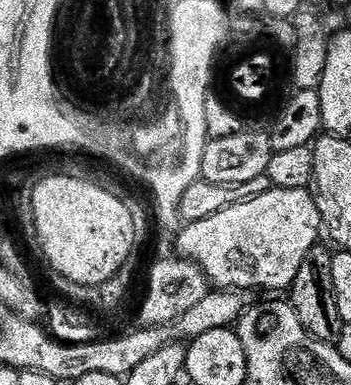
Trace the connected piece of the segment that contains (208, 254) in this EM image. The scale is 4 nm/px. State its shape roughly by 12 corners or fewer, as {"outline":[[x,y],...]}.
{"outline":[[310,189],[186,223],[218,289],[287,292],[320,241]]}

